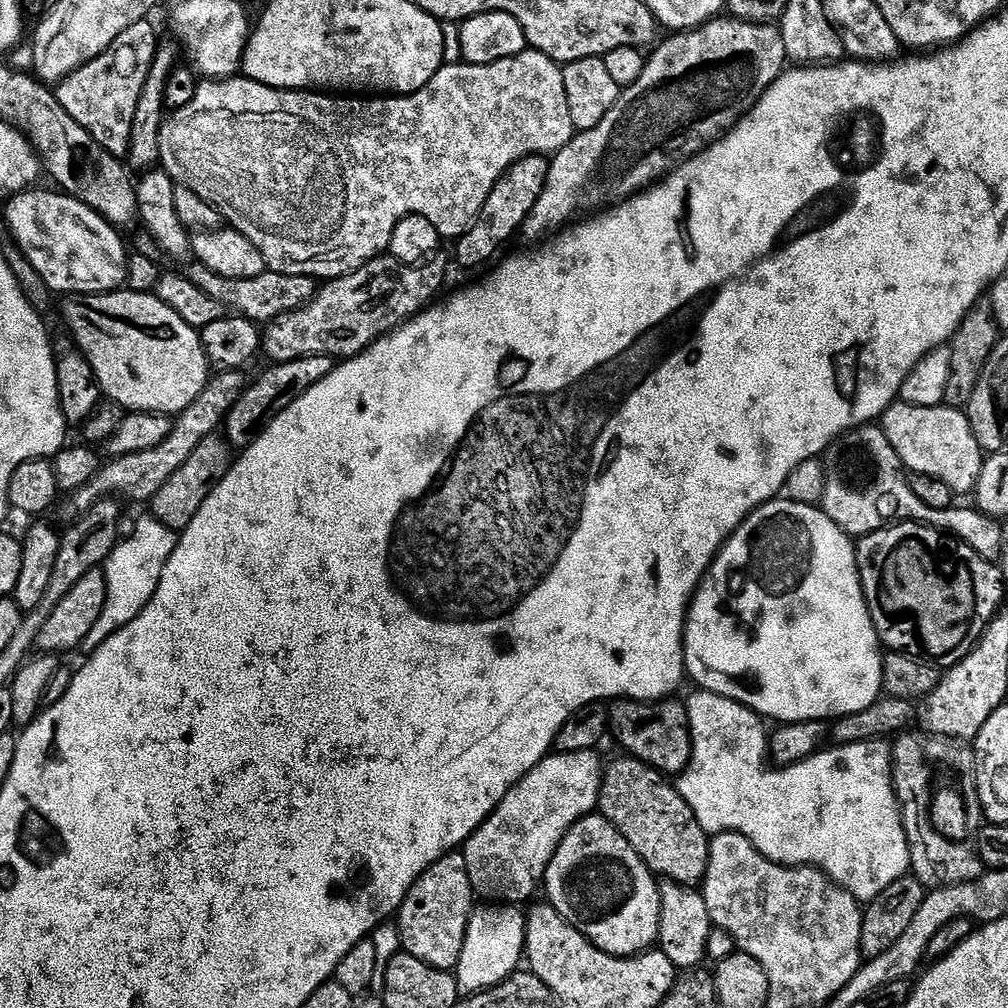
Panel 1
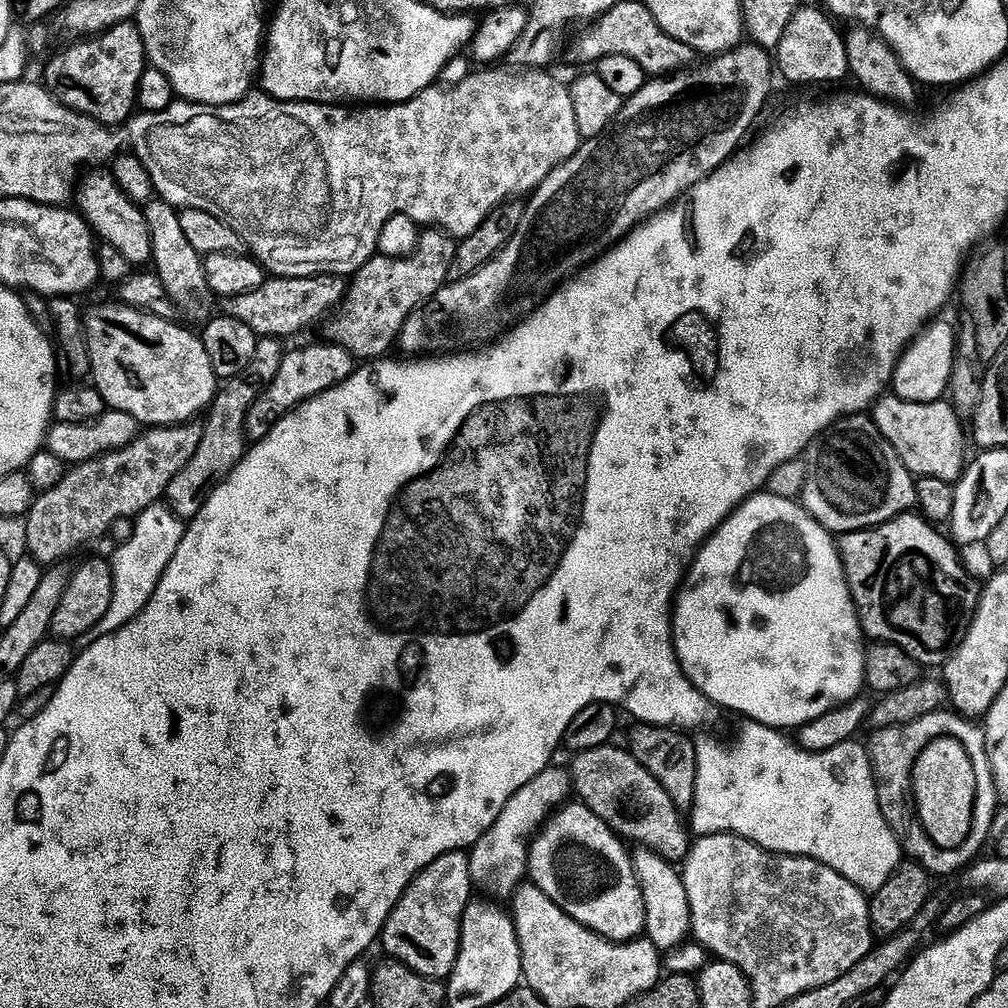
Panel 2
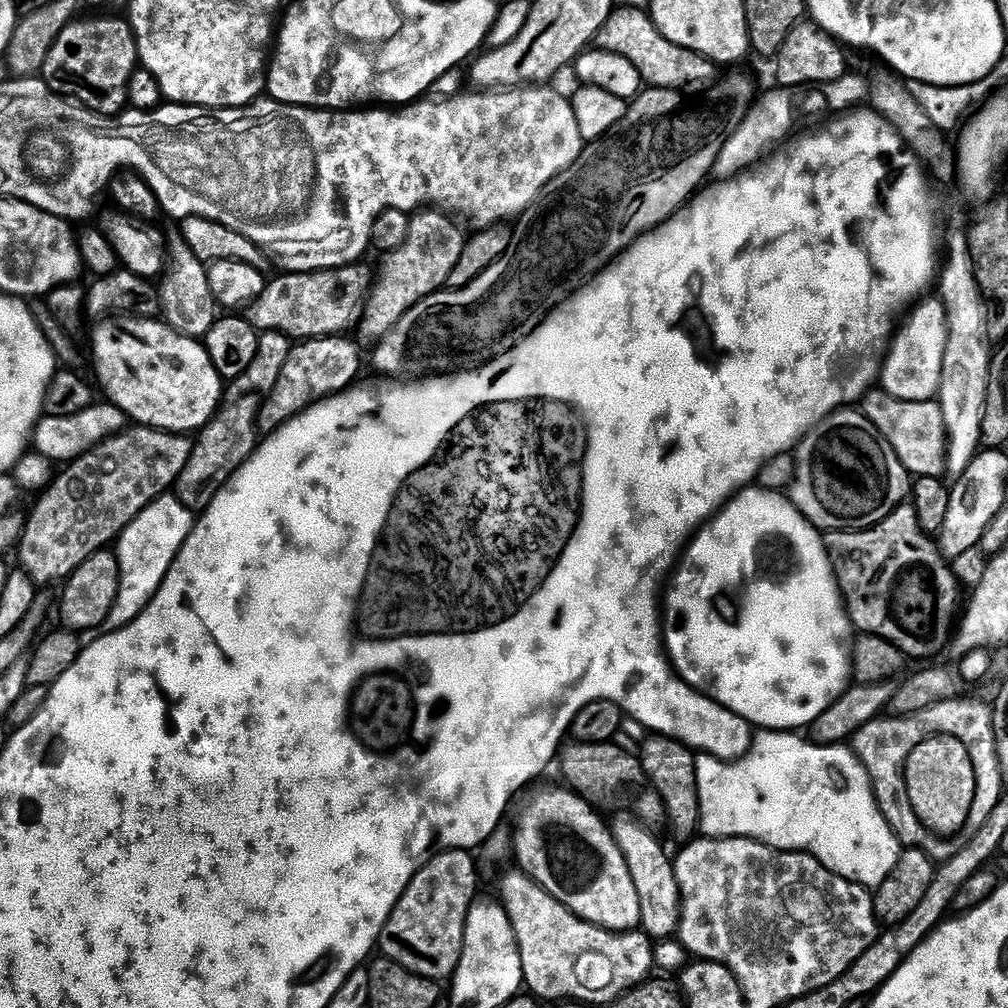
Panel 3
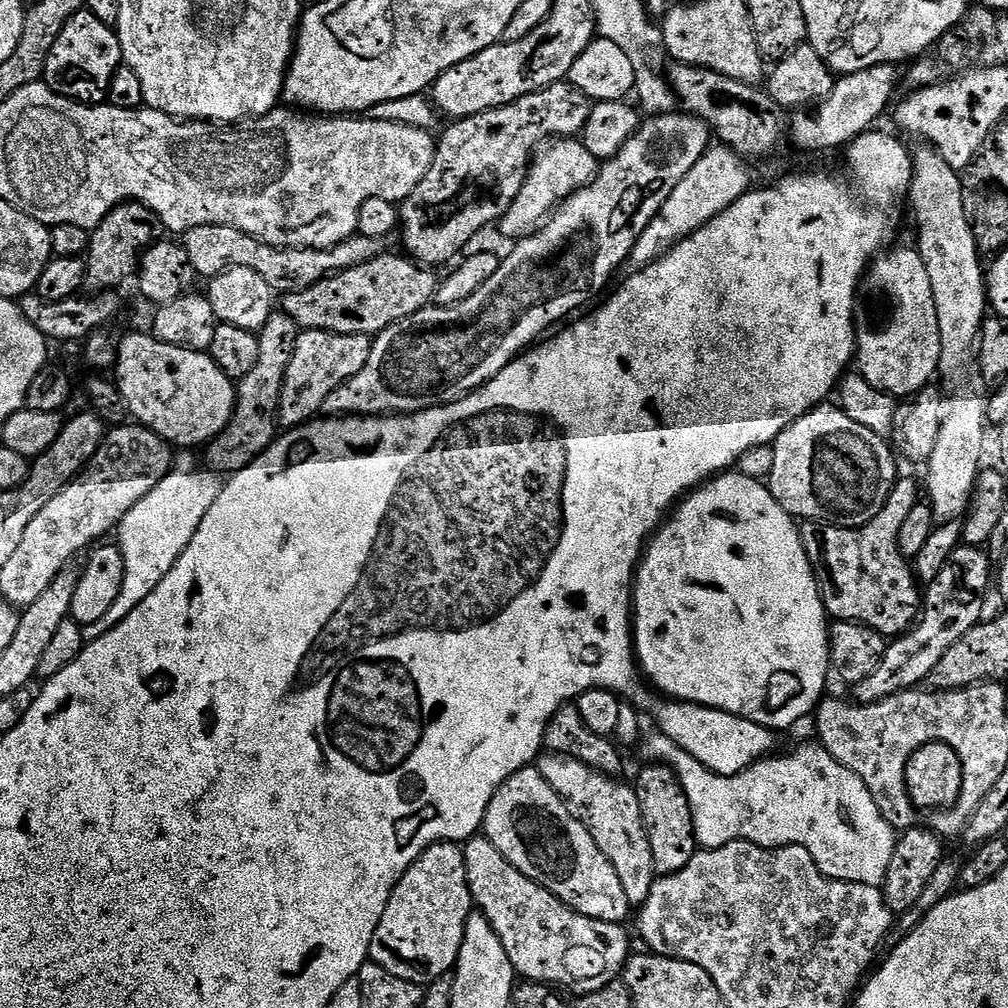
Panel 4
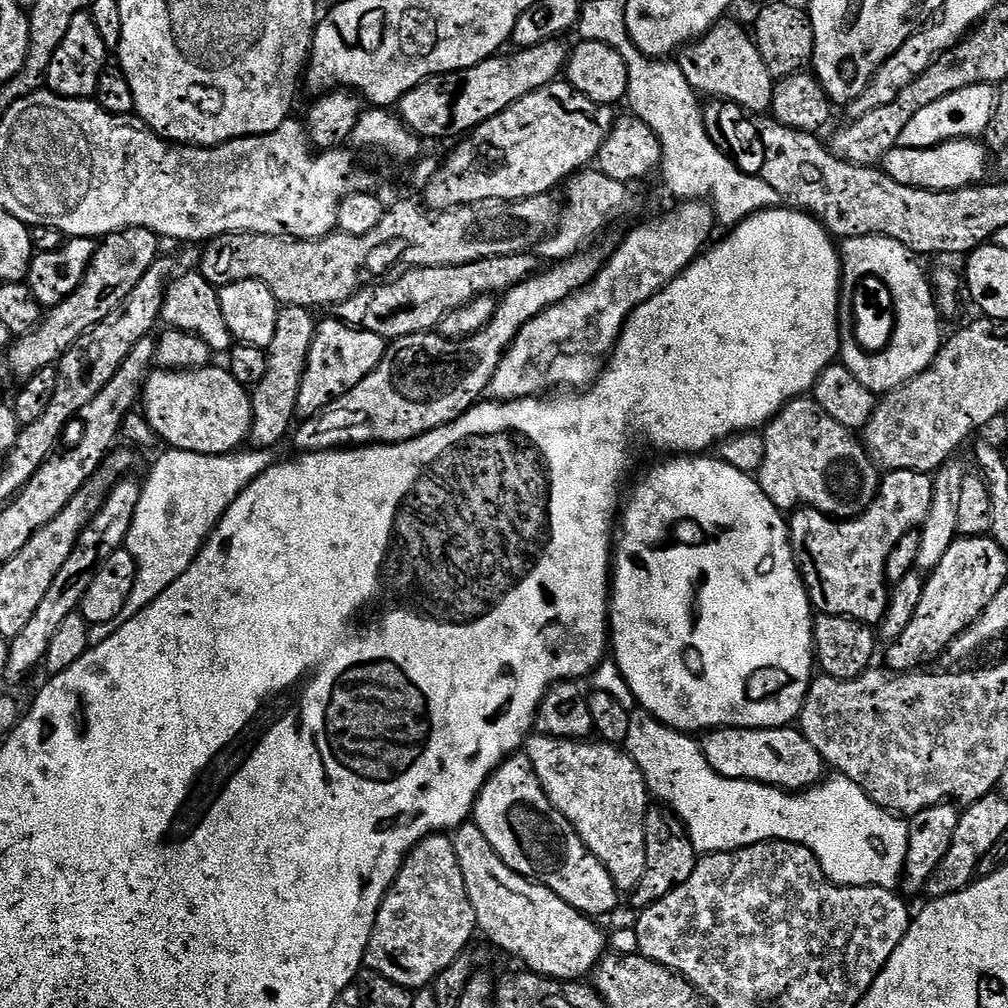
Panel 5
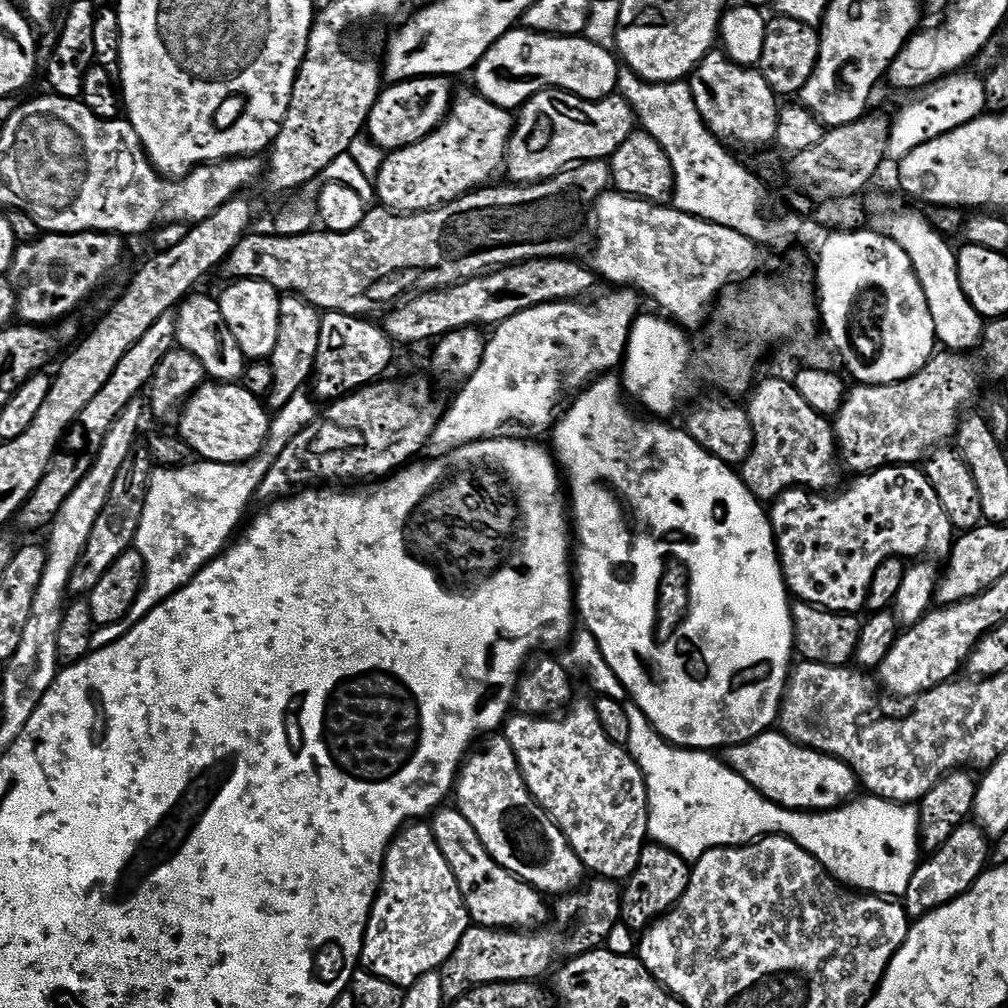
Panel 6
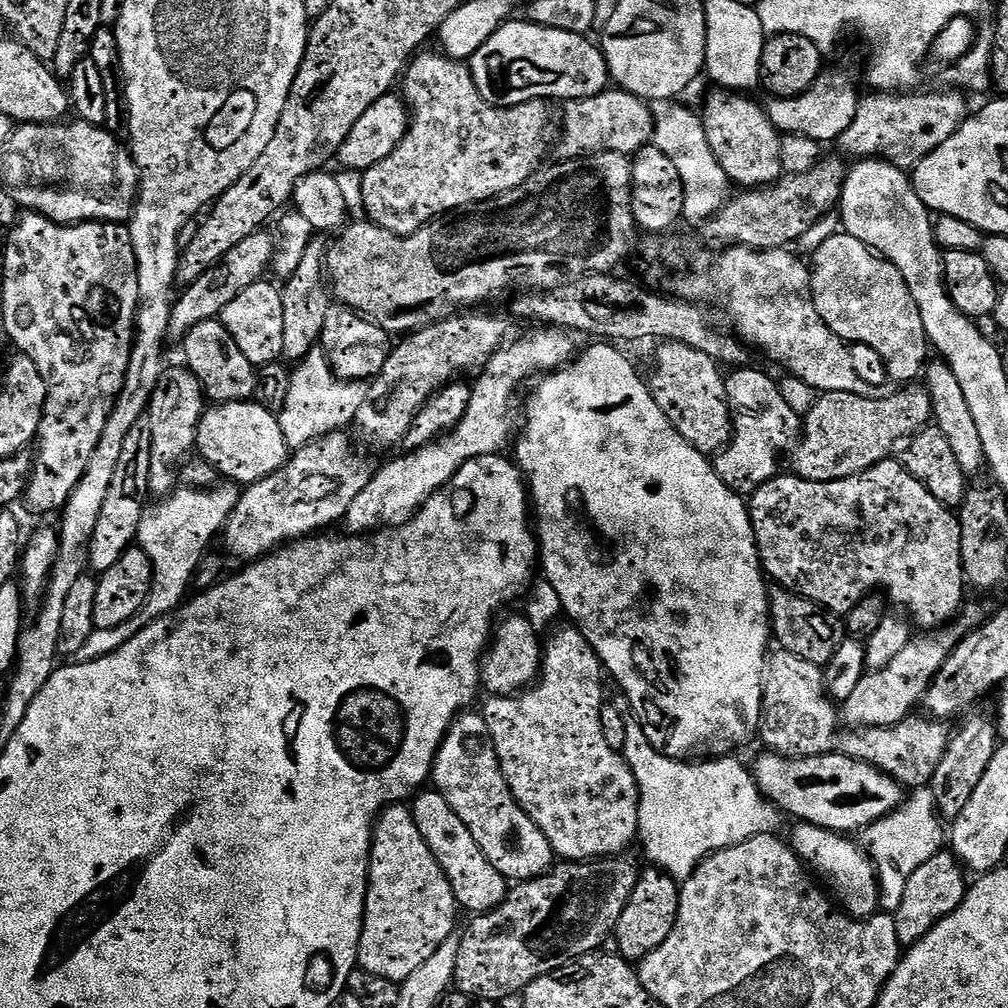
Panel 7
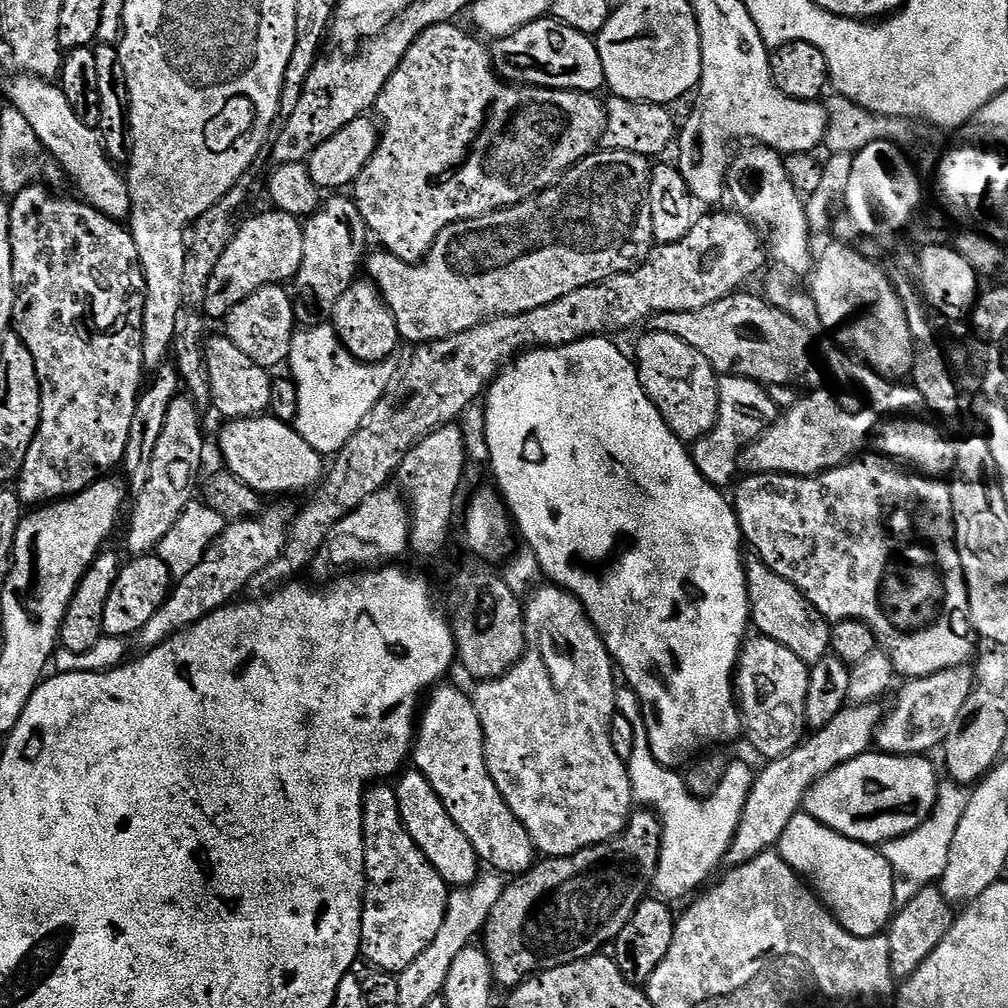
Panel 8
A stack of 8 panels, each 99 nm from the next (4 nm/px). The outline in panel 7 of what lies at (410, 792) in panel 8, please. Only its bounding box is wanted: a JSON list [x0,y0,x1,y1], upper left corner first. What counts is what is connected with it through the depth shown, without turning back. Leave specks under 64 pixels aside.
[410,790,509,914]

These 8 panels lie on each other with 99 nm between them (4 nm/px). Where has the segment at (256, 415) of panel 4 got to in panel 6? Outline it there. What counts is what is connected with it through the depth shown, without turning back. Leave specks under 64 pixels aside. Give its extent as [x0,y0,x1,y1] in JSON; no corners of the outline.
[266,295,322,410]

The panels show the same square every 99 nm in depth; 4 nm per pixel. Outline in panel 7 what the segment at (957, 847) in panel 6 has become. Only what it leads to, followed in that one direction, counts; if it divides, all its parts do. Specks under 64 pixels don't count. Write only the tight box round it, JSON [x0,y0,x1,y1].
[894,850,970,946]

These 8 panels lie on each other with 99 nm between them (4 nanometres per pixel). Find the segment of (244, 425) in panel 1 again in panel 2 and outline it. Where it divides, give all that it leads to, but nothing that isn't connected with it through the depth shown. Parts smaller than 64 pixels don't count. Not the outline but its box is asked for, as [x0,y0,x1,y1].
[244,342,354,441]

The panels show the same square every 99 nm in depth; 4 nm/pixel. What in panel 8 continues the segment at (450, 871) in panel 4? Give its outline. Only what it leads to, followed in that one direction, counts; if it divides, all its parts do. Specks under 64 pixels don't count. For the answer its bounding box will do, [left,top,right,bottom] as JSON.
[360,782,450,972]

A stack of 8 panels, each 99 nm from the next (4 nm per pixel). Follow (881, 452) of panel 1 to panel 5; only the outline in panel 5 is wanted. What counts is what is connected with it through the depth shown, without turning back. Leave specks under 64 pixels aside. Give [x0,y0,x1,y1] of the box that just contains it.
[758,398,882,521]

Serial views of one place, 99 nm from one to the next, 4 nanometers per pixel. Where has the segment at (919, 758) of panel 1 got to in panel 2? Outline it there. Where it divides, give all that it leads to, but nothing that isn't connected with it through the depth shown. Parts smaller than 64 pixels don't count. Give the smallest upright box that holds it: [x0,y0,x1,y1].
[866,710,993,877]

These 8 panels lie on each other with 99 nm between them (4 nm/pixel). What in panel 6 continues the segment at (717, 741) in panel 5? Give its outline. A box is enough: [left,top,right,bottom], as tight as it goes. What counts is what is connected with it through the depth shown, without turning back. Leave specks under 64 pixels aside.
[726,730,858,812]

